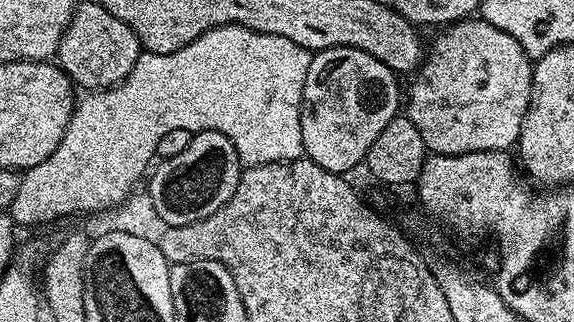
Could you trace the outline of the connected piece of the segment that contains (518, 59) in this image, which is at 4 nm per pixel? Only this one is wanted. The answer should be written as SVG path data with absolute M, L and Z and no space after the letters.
M480 18L458 20L438 32L441 33L434 38L430 48L428 45L427 55L412 77L413 85L407 88L407 115L423 137L426 149L434 156L512 149L521 137L523 118L531 102L534 61L511 34Z

